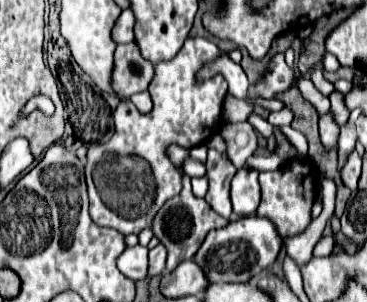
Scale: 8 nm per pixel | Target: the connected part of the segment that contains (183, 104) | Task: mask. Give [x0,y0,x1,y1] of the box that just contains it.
[86,38,228,234]

